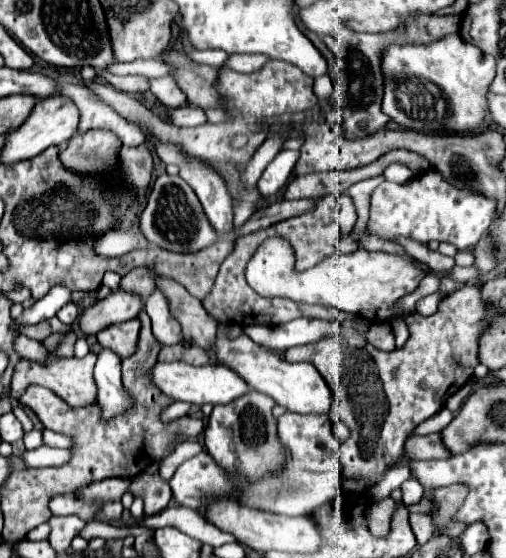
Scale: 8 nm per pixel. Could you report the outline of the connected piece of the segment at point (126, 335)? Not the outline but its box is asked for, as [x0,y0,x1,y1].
[96,319,140,359]

